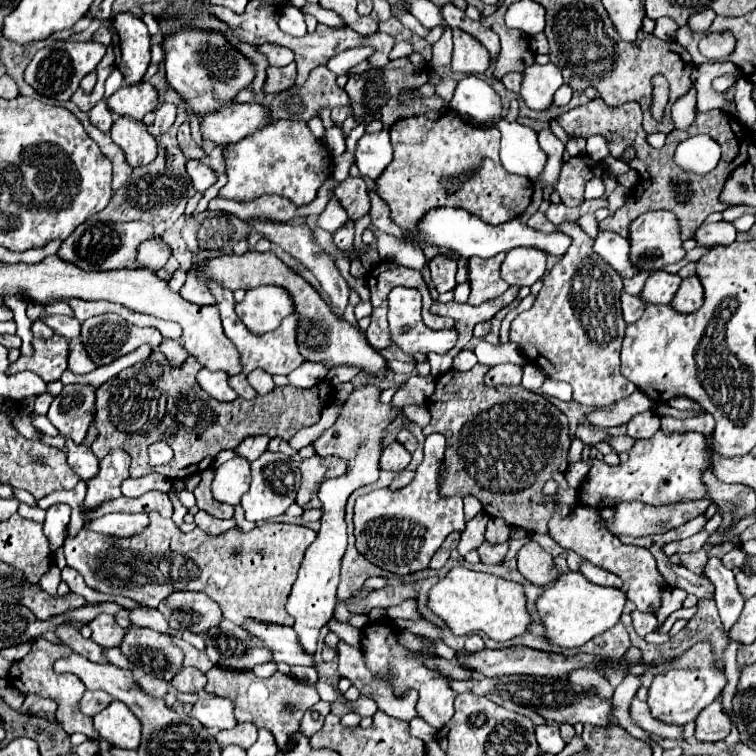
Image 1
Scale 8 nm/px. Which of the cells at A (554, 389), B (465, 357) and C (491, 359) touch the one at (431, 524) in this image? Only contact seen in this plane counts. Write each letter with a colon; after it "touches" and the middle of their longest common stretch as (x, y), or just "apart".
A: apart
B: apart
C: apart

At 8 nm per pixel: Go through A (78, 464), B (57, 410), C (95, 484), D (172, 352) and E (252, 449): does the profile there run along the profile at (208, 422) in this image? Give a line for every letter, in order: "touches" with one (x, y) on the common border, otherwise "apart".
A: touches (93, 453)
B: touches (95, 405)
C: touches (125, 451)
D: touches (168, 361)
E: touches (253, 436)

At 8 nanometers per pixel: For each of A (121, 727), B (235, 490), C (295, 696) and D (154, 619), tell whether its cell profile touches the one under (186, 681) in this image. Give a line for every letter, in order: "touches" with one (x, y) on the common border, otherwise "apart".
A: apart
B: apart
C: touches (206, 681)
D: apart

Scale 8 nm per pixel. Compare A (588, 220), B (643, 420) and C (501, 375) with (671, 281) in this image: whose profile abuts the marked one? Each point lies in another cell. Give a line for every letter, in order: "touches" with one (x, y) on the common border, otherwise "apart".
A: apart
B: apart
C: apart

